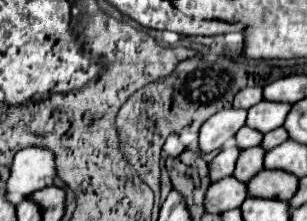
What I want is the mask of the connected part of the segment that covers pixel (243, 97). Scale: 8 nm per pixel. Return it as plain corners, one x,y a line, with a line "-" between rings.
256,85
256,87
246,87
242,89
236,97
234,97
234,107
238,109
250,109
252,105
260,103
264,97
262,97
262,87

